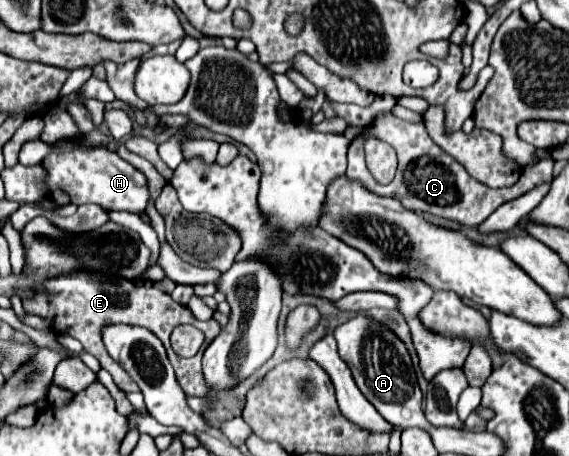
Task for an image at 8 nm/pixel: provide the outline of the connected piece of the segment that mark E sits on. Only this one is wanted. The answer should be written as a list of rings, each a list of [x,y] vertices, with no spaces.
[[[73,271],[73,275],[67,275],[67,277],[63,275],[63,279],[57,279],[55,287],[51,287],[51,289],[37,289],[33,293],[33,297],[23,299],[23,309],[29,315],[39,315],[43,319],[49,319],[53,323],[53,331],[57,335],[67,333],[73,339],[77,339],[83,345],[83,349],[87,353],[91,353],[93,357],[97,357],[101,367],[107,369],[113,375],[115,385],[121,391],[139,391],[139,387],[133,383],[133,379],[123,369],[119,369],[119,365],[105,351],[103,341],[101,341],[101,327],[113,325],[113,323],[137,323],[137,325],[145,323],[145,327],[151,329],[151,333],[155,333],[163,341],[163,345],[167,349],[167,357],[169,357],[171,365],[175,367],[175,375],[177,375],[179,385],[183,387],[185,393],[191,393],[191,385],[197,385],[197,381],[203,381],[201,355],[203,355],[205,347],[201,347],[195,357],[183,359],[183,357],[177,357],[177,353],[173,353],[173,349],[169,345],[169,335],[171,335],[171,331],[177,325],[189,323],[189,325],[197,327],[199,331],[203,331],[205,343],[209,343],[221,331],[221,325],[215,319],[197,321],[187,307],[175,303],[167,293],[155,291],[155,289],[151,289],[151,291],[153,293],[149,293],[149,289],[145,289],[145,287],[137,287],[131,281],[105,279],[105,277],[97,275],[97,273]]]

